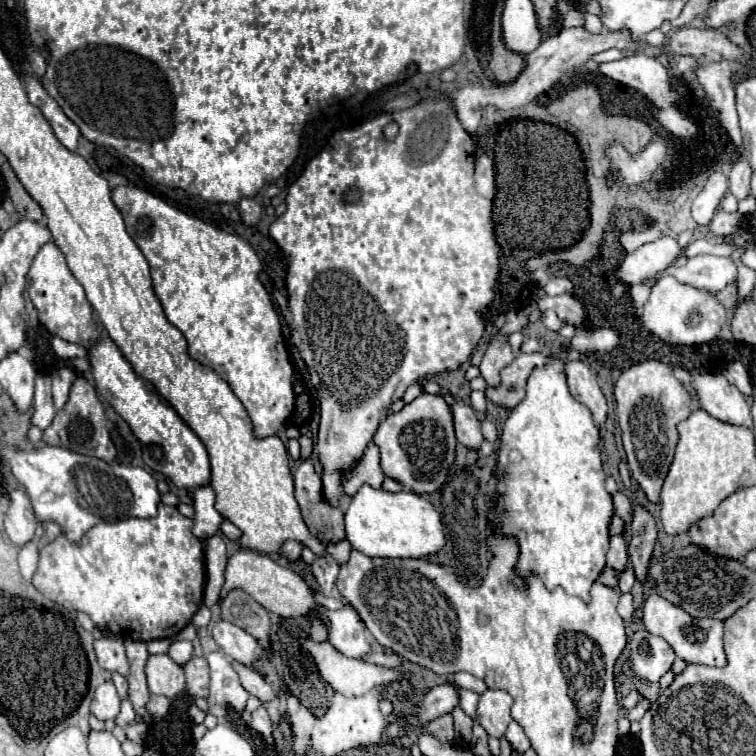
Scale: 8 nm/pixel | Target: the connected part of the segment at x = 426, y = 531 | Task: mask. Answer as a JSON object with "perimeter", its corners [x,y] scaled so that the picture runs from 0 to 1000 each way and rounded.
{"perimeter":[[[479,642],[466,657],[458,679],[458,713],[468,726],[487,737],[545,737],[563,739],[579,734],[590,721],[590,705],[582,679],[569,663],[545,649],[511,652]]]}

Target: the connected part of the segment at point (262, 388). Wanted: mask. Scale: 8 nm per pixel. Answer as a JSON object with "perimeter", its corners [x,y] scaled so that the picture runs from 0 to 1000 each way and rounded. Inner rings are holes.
{"perimeter":[[[171,243],[153,247],[148,253],[148,266],[164,287],[167,306],[196,343],[204,388],[217,406],[220,422],[246,446],[249,470],[272,485],[288,488],[307,520],[320,530],[341,581],[365,575],[389,541],[389,487],[376,459],[368,414],[360,406],[354,385],[341,372],[347,348],[331,321],[315,311],[304,311],[278,295],[270,295],[262,287],[241,282],[238,276],[181,246]]]}

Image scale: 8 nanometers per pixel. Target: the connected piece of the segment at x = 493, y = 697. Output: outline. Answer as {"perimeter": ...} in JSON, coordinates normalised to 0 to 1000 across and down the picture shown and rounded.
{"perimeter":[[[643,911],[635,919],[630,951],[643,964],[646,972],[664,975],[669,970],[669,962],[677,954],[675,948],[677,930],[680,925],[664,911]]]}

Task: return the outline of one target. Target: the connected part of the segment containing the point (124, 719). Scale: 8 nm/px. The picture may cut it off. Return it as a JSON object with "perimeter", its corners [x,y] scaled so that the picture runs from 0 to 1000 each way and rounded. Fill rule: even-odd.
{"perimeter":[[[167,925],[167,927],[161,927],[161,938],[159,938],[159,943],[156,943],[156,948],[151,951],[153,954],[153,959],[169,959],[169,956],[175,956],[180,951],[180,943],[175,940],[175,933],[172,933],[172,927]]]}

